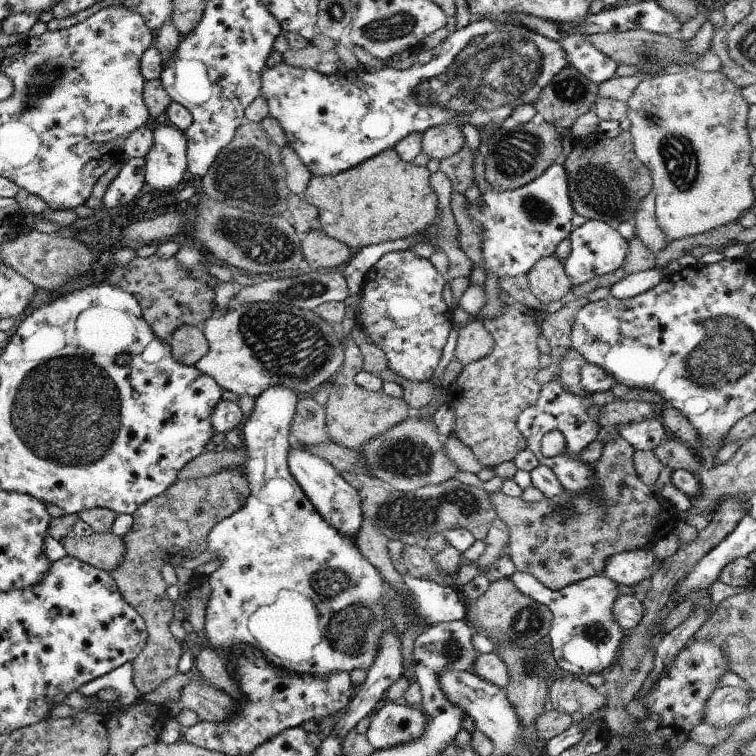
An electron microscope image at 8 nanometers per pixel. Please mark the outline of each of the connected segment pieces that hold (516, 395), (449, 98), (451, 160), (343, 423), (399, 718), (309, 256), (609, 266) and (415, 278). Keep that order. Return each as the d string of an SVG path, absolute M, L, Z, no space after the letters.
M499 287L498 297L503 302L503 312L495 317L483 318L482 323L485 330L492 336L493 348L489 354L479 360L470 362L462 366L461 372L457 375L455 384L453 384L453 396L448 396L446 401L451 410L455 412L454 436L457 437L465 446L471 449L471 452L477 458L477 462L483 468L492 468L499 464L512 461L517 452L525 450L525 438L516 427L517 416L535 404L539 396L541 387L535 382L535 373L539 369L539 352L535 340L541 328L541 315L538 312L531 311L529 308L515 302L505 290Z
M471 19L465 28L449 33L446 39L433 47L425 64L413 64L404 70L386 65L374 72L358 66L354 70L340 69L335 74L324 75L279 62L261 70L259 96L265 100L268 116L277 120L281 127L285 145L295 152L303 166L312 175L335 176L385 149L393 148L404 136L425 132L433 126L471 124L477 130L487 124L493 124L495 129L504 126L513 108L521 104L531 105L538 98L541 88L568 65L565 56L558 41L539 36L519 26L515 20Z
M463 144L459 152L453 156L439 160L438 170L447 176L451 184L451 192L464 194L469 186L473 186L473 155L469 148Z
M346 310L341 322L343 348L345 348L343 367L331 377L327 385L327 400L325 400L323 407L325 411L325 432L329 436L329 440L337 446L357 451L371 438L383 434L393 424L399 424L401 420L405 420L408 406L402 398L391 398L382 390L368 391L354 383L354 375L360 370L362 356L359 348L353 344L353 339L349 336L352 326L351 310Z
M385 701L370 716L364 734L374 750L413 742L425 732L425 712L421 712L419 706L409 706L403 701Z
M322 229L309 230L300 241L306 269L341 269L350 259L352 252L342 242L325 234Z
M586 219L586 221L573 228L569 234L569 255L562 261L570 286L591 280L593 276L603 276L607 272L613 272L624 263L628 252L627 241L617 233L617 230L606 222Z
M411 250L391 251L381 255L364 274L360 292L359 315L368 341L383 351L387 370L395 372L410 382L429 381L434 373L447 334L452 326L452 312L443 302L442 290L445 281L428 258L417 256Z

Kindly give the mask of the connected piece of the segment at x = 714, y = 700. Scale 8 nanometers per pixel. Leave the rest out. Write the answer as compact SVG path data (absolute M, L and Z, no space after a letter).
M715 688L709 695L709 700L705 700L703 723L719 728L734 726L748 715L749 701L744 688Z

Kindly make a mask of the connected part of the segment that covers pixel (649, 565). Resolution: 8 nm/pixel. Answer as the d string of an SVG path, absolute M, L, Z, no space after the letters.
M645 548L609 556L600 574L619 585L629 587L635 586L635 582L639 584L641 580L647 580L654 571L653 555L650 548Z

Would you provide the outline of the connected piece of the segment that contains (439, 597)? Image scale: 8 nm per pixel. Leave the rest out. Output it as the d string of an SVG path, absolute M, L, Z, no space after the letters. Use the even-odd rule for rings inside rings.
M279 384L265 388L259 396L254 398L252 411L243 421L243 438L241 438L241 446L245 447L245 454L247 454L247 456L245 456L247 462L241 467L241 472L243 472L245 478L247 478L247 484L249 484L250 490L249 496L247 496L245 504L243 504L237 512L234 512L231 516L228 516L221 520L221 522L215 524L207 535L207 550L215 554L214 560L219 562L219 566L207 576L209 598L205 606L204 627L202 630L205 632L207 642L219 652L218 655L220 656L220 659L222 662L225 662L224 668L230 677L231 674L233 674L233 664L229 662L229 654L235 652L237 644L249 644L249 646L257 648L257 650L265 656L267 663L271 664L271 666L277 666L277 668L285 668L287 672L309 674L309 676L329 676L331 672L345 671L348 673L351 672L351 670L355 670L355 668L367 670L367 668L371 666L375 654L377 654L377 644L379 643L381 634L383 634L385 630L387 630L387 632L391 630L391 632L395 632L397 636L399 636L399 634L402 635L403 632L405 632L405 628L409 628L409 618L413 618L413 622L417 622L417 624L431 626L435 623L461 621L464 620L466 616L466 607L462 600L462 596L454 587L444 587L431 580L416 579L409 573L406 576L401 577L403 586L405 586L405 590L407 590L407 602L409 602L409 606L405 606L405 602L399 600L399 592L397 592L393 586L389 586L389 583L381 576L381 573L376 568L373 568L373 566L361 556L353 538L347 538L347 536L339 534L333 526L329 526L329 524L317 514L313 505L307 500L307 497L303 494L303 491L291 476L286 462L290 443L289 426L295 412L297 399L297 394L295 394L293 390L289 390L289 388L285 388L285 386L279 386ZM259 608L269 608L269 610L267 610L269 614L265 614L265 616L271 616L271 620L273 620L273 626L271 626L271 648L261 648L261 646L259 646L259 640L253 638L249 632L247 620L249 620L249 616L256 610L259 610Z

